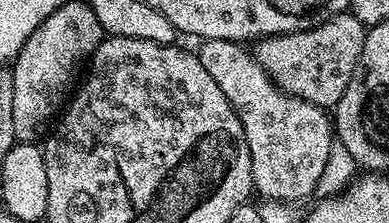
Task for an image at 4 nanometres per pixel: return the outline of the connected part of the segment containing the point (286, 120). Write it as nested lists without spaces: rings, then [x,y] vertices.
[[[211,38],[204,39],[198,46],[200,63],[219,84],[243,124],[247,148],[251,152],[254,191],[258,195],[261,193],[262,199],[286,204],[297,204],[300,198],[316,191],[335,145],[330,115],[328,118],[322,107],[279,89],[240,43]]]

